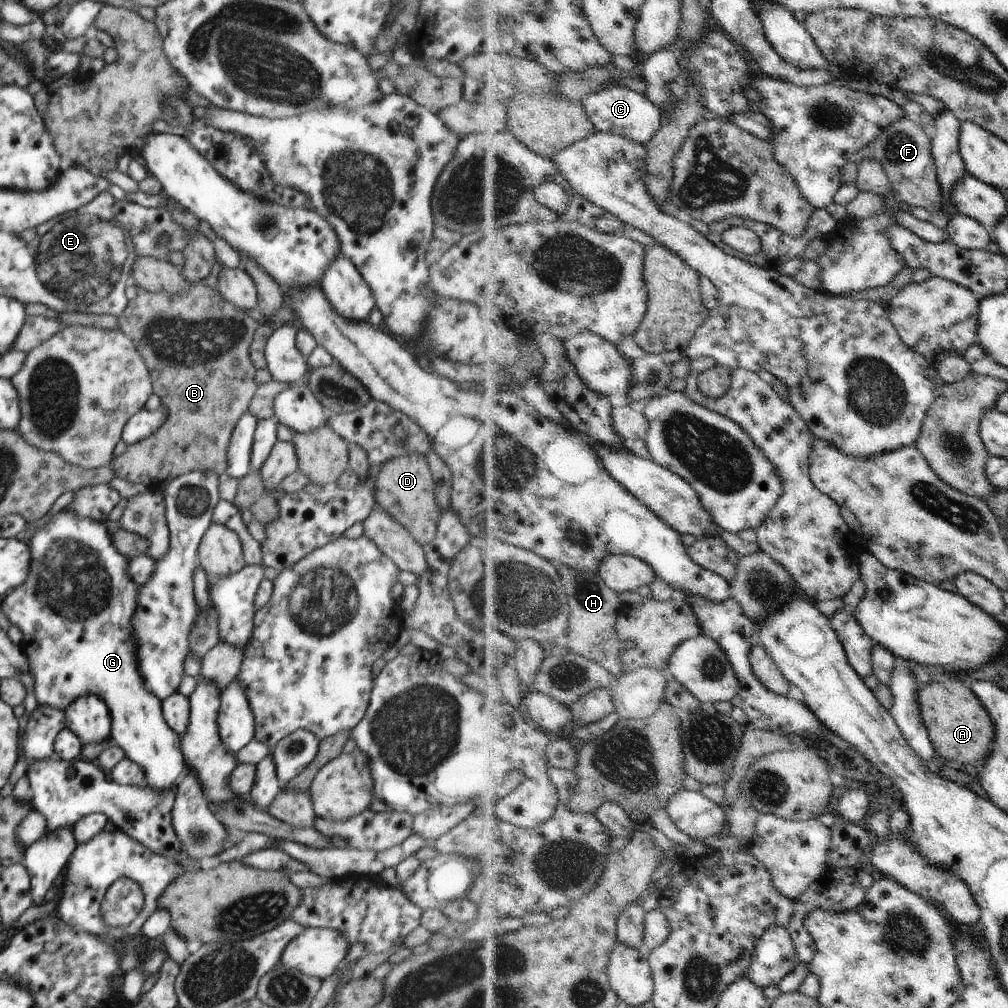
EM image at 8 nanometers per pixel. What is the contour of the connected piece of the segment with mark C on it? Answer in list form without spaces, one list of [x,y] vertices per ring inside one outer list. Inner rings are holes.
[[[618,83],[610,85],[602,92],[588,96],[585,106],[592,117],[592,122],[595,122],[597,132],[615,133],[640,144],[647,145],[652,142],[664,124],[662,110],[652,104],[648,95],[640,94]]]

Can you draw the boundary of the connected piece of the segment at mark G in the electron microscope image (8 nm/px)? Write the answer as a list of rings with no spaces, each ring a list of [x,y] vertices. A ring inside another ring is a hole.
[[[63,509],[53,515],[46,525],[36,528],[28,544],[30,556],[32,556],[28,578],[26,578],[26,582],[22,582],[22,586],[17,586],[7,594],[1,603],[1,611],[4,612],[13,625],[18,626],[23,632],[23,638],[19,646],[24,654],[26,654],[26,658],[28,658],[28,666],[30,666],[30,673],[33,677],[34,694],[38,706],[50,706],[50,708],[56,708],[56,710],[66,710],[80,696],[86,696],[86,694],[98,696],[104,704],[108,705],[108,710],[110,710],[112,720],[111,743],[120,746],[125,756],[132,760],[132,762],[136,762],[144,770],[144,785],[152,786],[156,792],[172,790],[172,792],[176,793],[178,792],[178,781],[186,771],[184,756],[182,756],[182,751],[180,750],[181,736],[176,734],[176,731],[172,730],[171,726],[168,726],[161,709],[161,700],[146,688],[144,678],[140,676],[136,660],[136,640],[135,635],[132,634],[132,616],[136,614],[136,608],[138,608],[138,594],[141,594],[141,586],[134,582],[128,574],[130,562],[112,544],[112,536],[105,525],[106,521],[96,520],[96,518],[80,518],[78,512]]]

